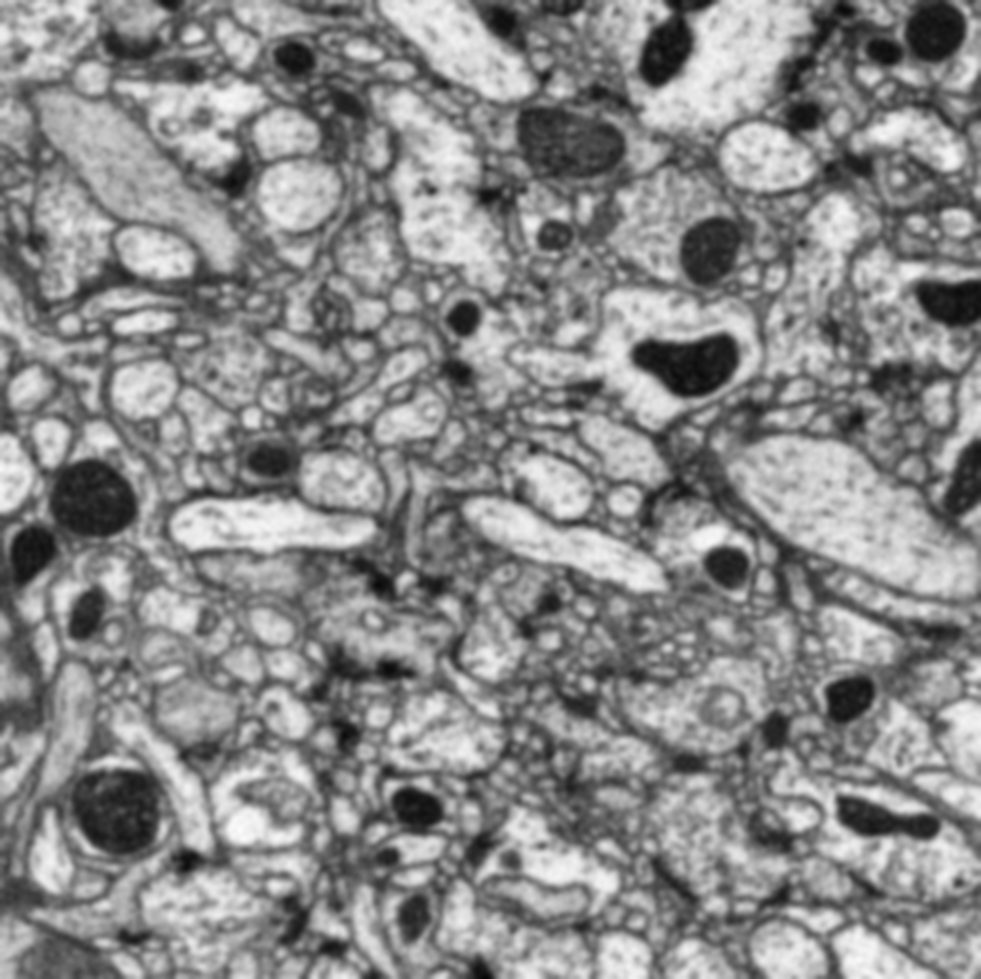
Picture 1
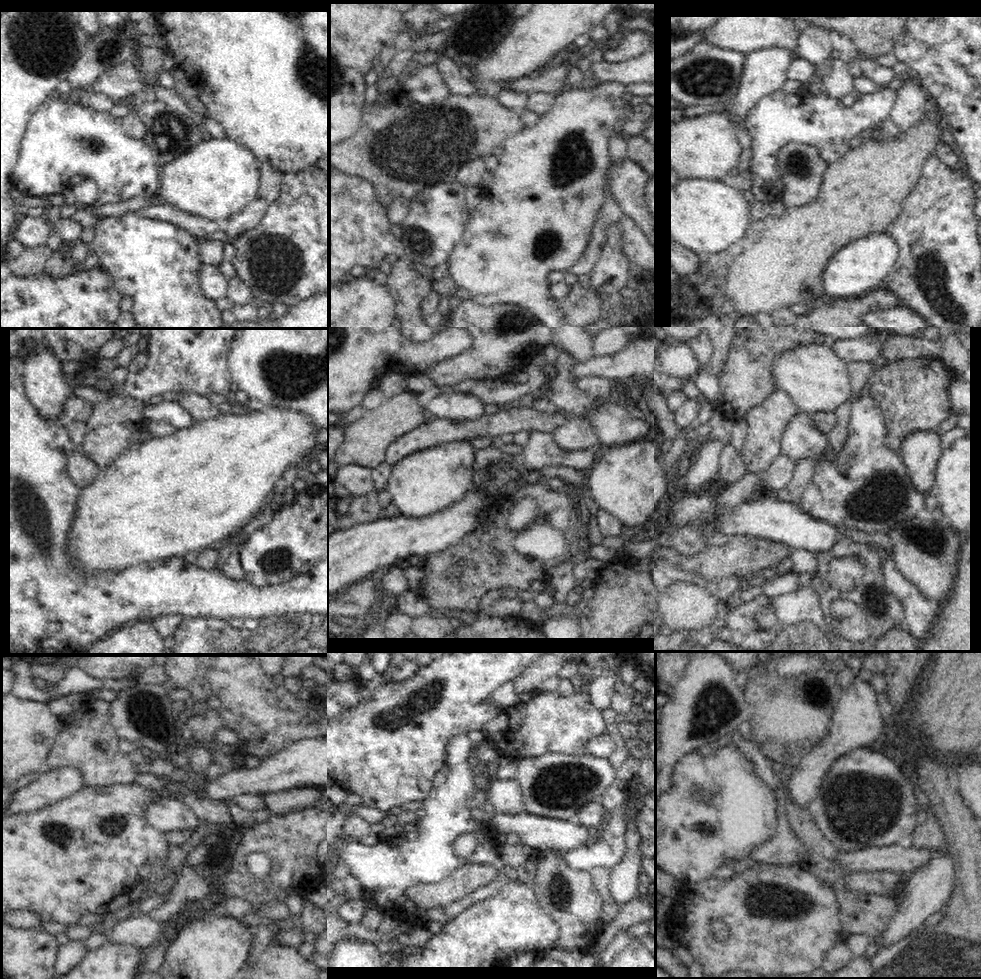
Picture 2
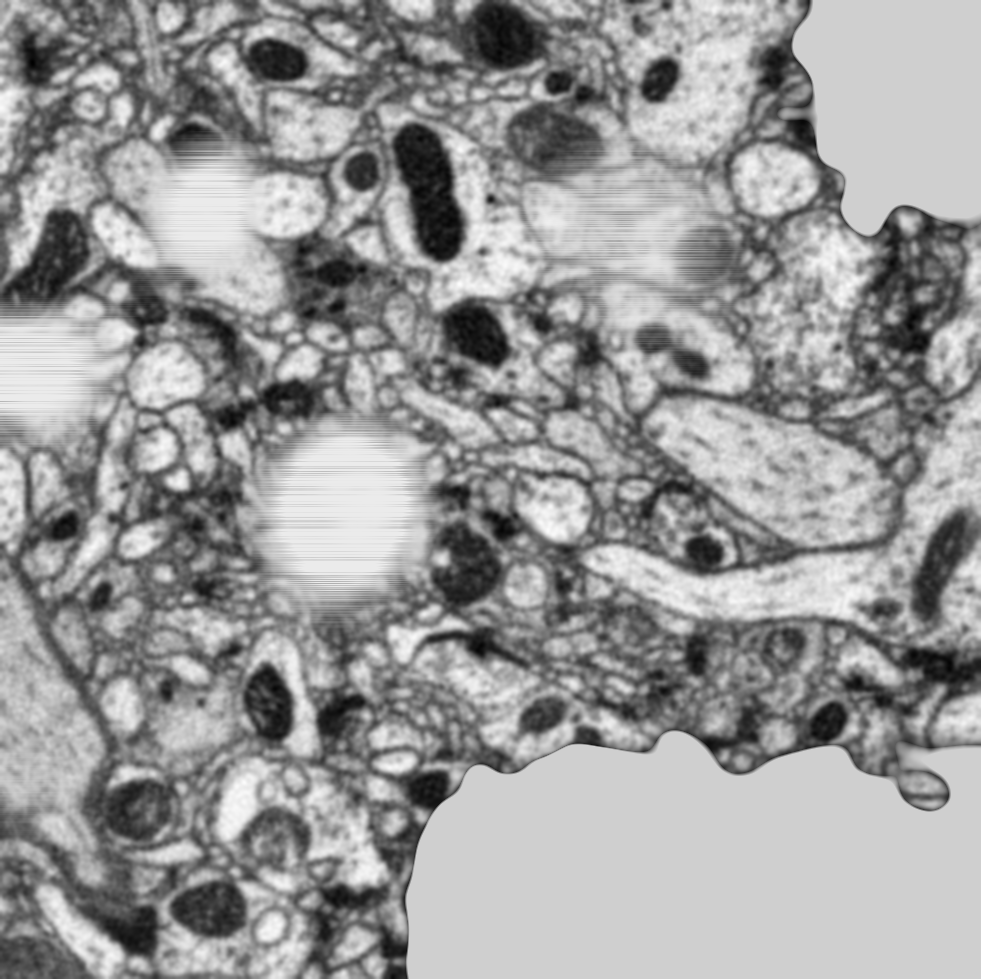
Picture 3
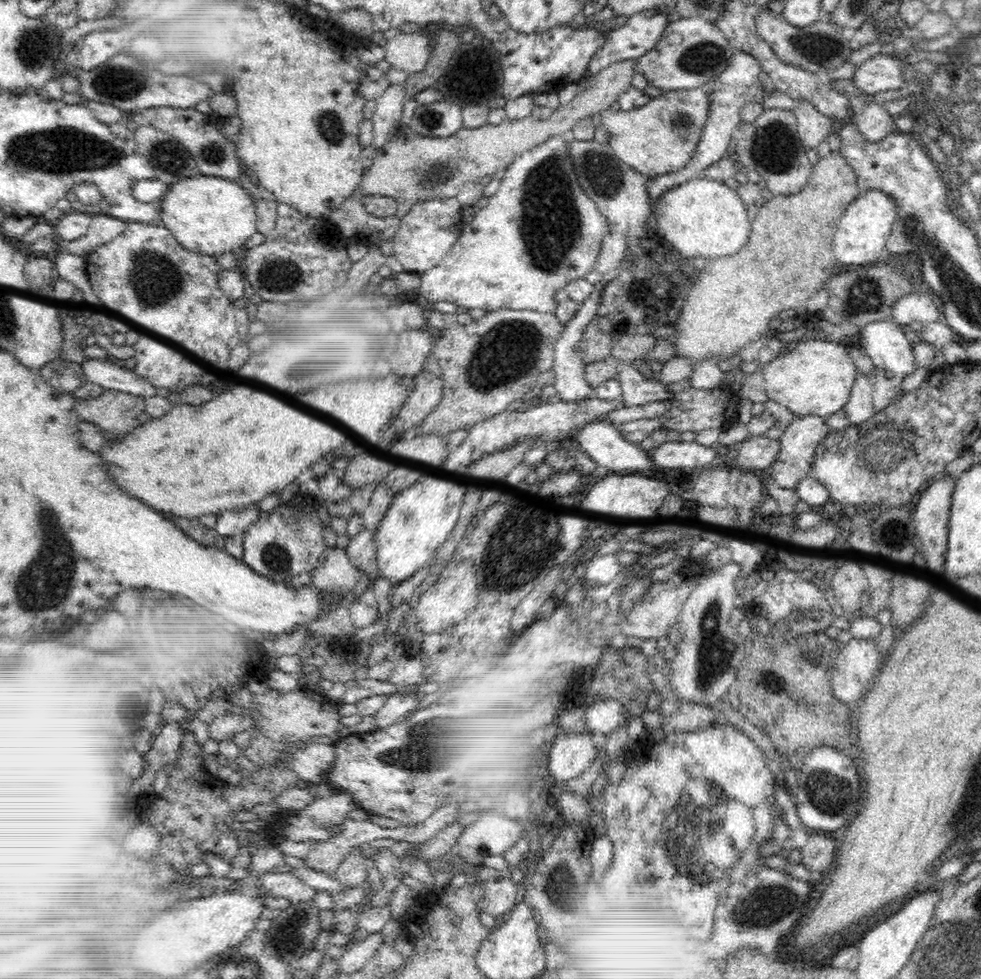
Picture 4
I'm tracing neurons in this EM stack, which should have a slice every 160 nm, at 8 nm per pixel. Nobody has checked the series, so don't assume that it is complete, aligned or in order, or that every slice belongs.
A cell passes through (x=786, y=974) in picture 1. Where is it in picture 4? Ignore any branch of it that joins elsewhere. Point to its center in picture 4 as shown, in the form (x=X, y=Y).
(x=196, y=929)

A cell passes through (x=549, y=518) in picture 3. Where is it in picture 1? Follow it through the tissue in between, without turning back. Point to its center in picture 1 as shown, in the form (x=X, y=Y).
(x=559, y=489)

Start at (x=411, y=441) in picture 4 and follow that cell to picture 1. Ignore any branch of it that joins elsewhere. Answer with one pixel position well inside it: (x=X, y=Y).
(x=629, y=456)

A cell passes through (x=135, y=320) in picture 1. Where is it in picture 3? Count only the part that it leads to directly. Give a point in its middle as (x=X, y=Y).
(x=112, y=334)

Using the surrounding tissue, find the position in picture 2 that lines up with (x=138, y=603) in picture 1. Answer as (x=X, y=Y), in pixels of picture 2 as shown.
(x=830, y=599)

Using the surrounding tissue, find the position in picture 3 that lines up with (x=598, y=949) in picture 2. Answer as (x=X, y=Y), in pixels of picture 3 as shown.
(x=381, y=961)

